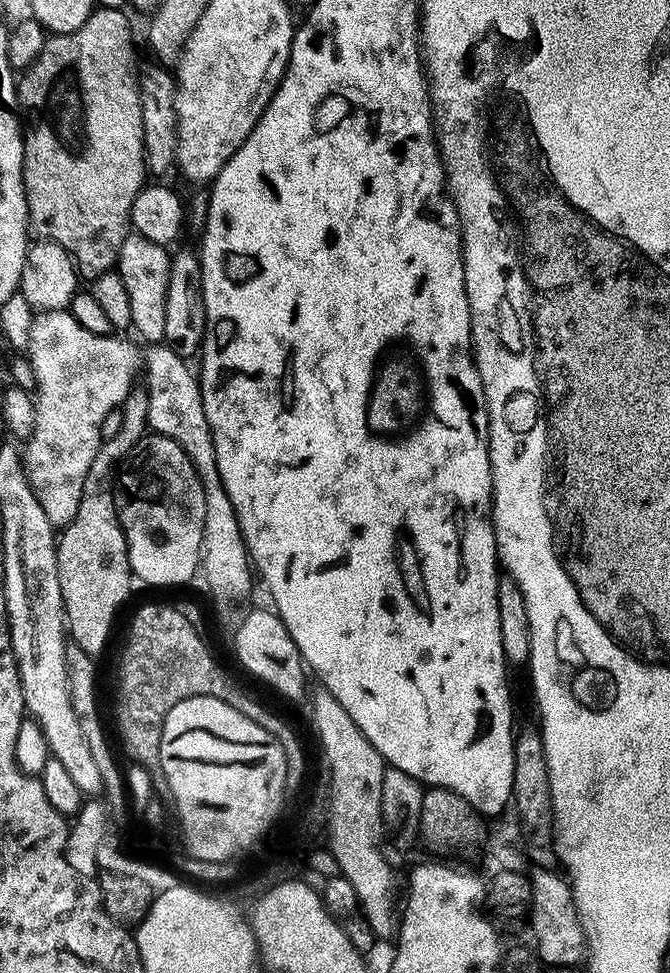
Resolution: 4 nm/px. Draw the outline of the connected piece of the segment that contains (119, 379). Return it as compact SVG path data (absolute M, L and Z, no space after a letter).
M37 311L32 317L26 359L32 364L36 388L34 391L34 430L23 445L24 473L30 486L46 510L53 526L68 524L78 514L80 499L88 481L89 470L100 449L102 420L124 403L128 392L137 383L136 371L140 368L140 352L128 340L119 340L119 335L99 336L90 334L71 314L71 311Z

